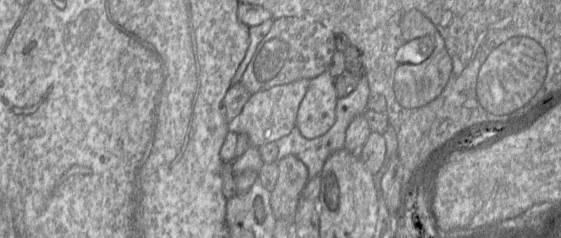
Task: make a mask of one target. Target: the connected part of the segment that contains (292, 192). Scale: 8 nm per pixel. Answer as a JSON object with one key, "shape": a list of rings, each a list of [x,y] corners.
{"shape":[[[288,155],[276,162],[279,176],[271,191],[274,216],[281,222],[295,222],[299,199],[310,180],[307,166],[295,155]]]}

